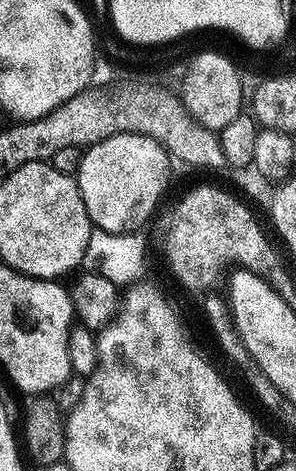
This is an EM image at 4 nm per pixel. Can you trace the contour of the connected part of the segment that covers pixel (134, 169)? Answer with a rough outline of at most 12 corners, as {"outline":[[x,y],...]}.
{"outline":[[148,135],[87,147],[74,177],[93,227],[130,234],[168,186]]}

